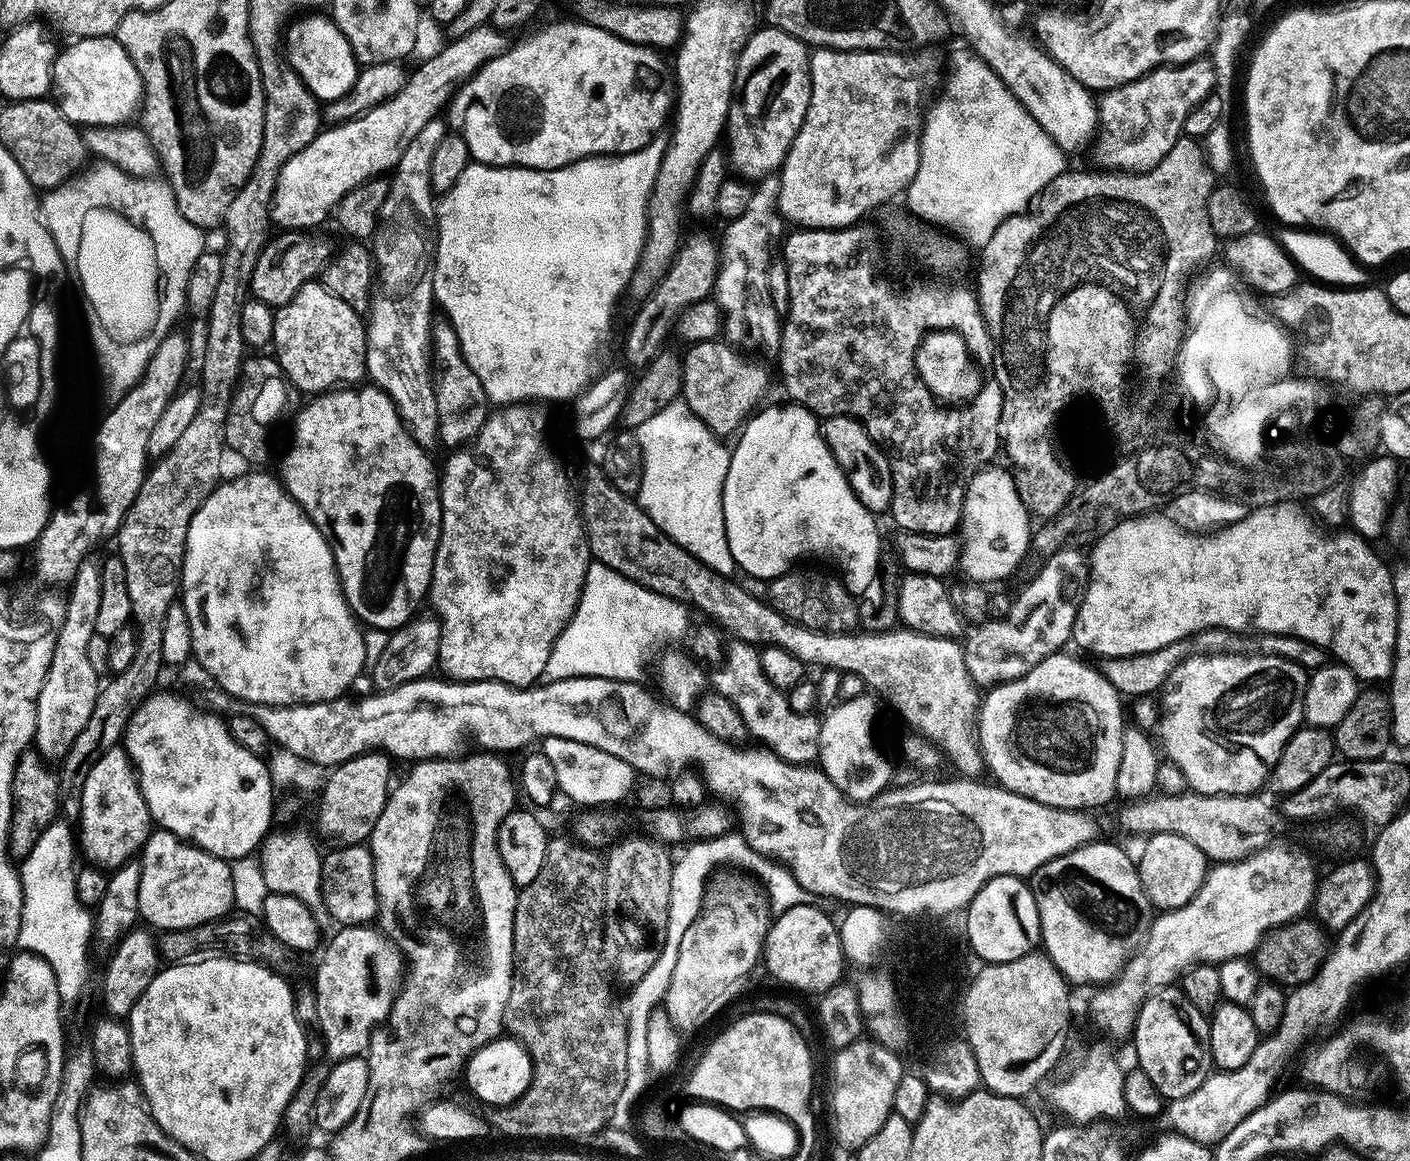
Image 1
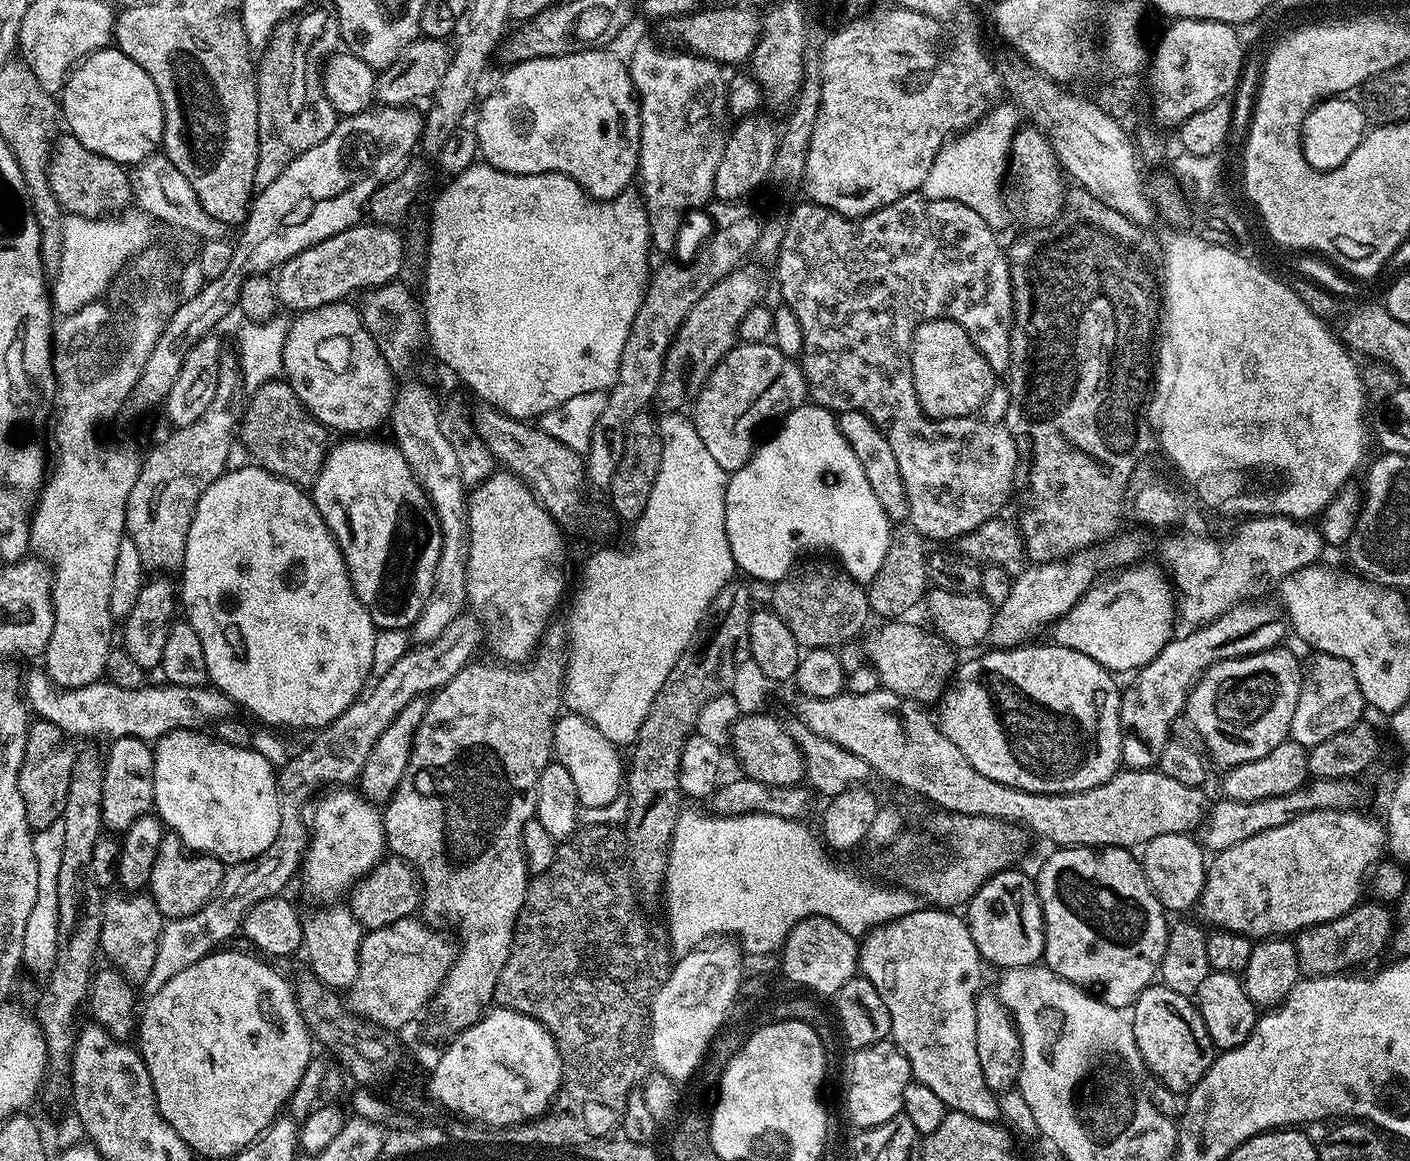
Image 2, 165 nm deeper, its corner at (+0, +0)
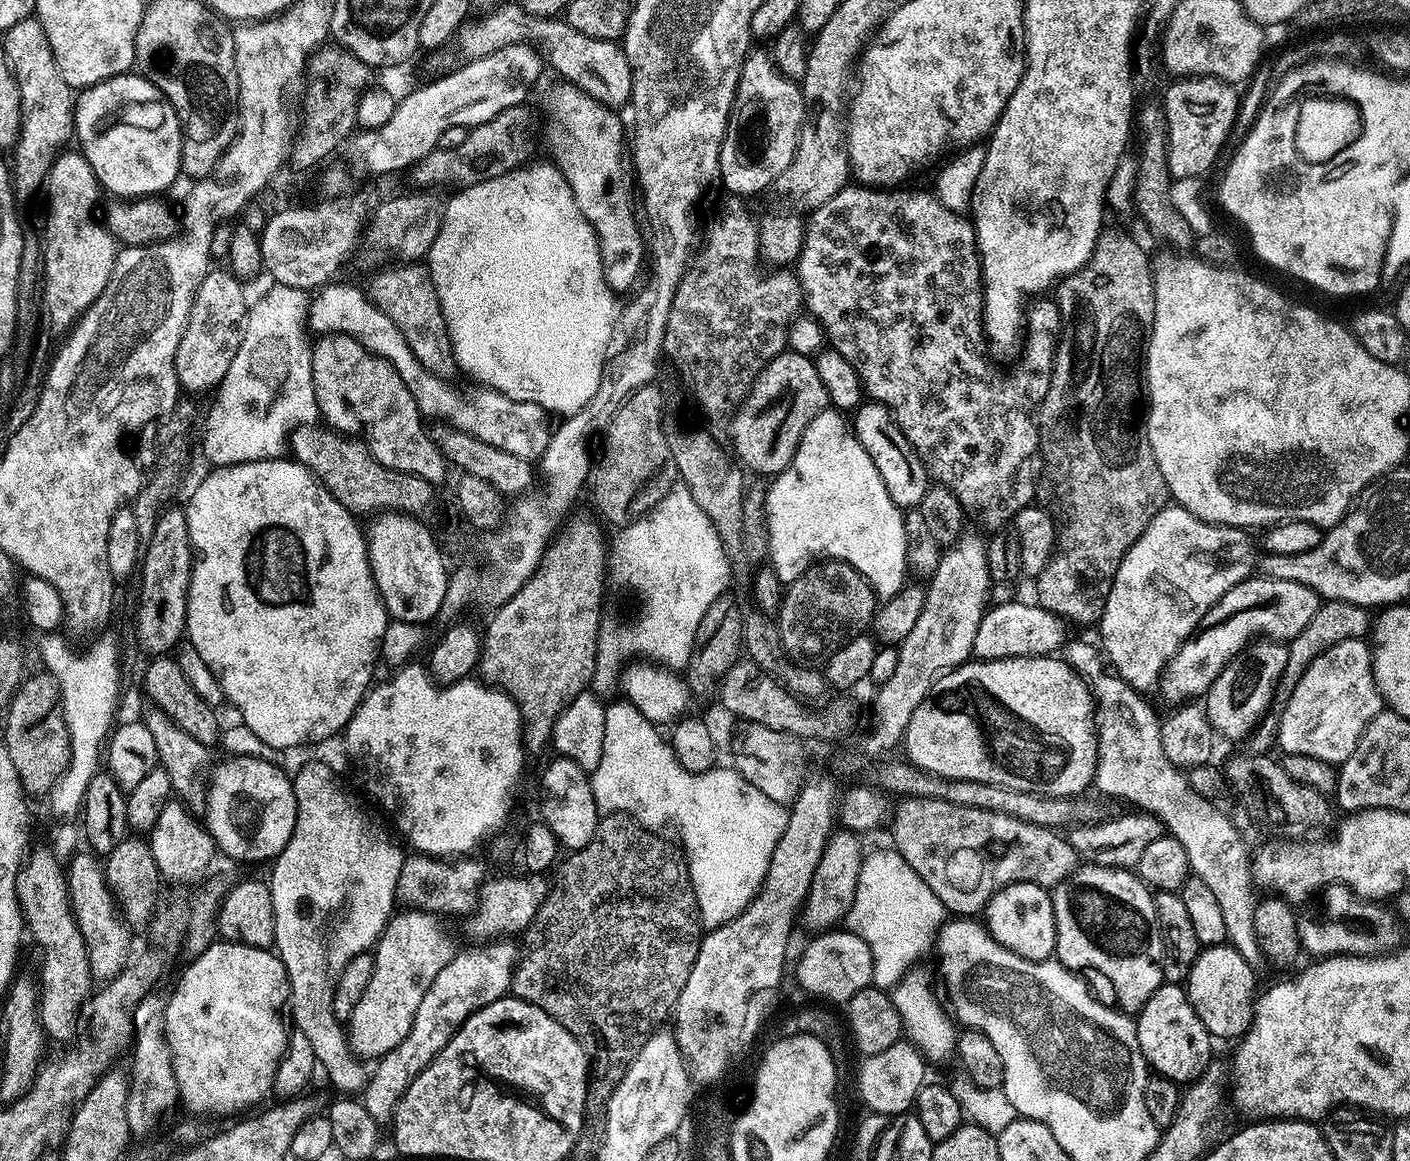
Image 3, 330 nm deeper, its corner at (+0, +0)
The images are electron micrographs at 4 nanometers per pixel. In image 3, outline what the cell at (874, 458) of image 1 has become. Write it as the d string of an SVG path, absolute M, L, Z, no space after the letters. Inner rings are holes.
M875 402L861 403L851 417L850 427L858 438L862 450L870 454L870 462L874 462L874 470L882 478L886 486L886 494L898 505L901 510L919 509L925 494L930 489L930 477L924 471L924 463L918 458L904 437L904 430L897 426L886 406Z

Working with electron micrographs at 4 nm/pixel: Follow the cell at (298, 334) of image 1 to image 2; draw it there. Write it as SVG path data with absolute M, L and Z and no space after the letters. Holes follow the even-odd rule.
M351 303L327 304L299 313L288 325L286 342L282 350L283 375L294 394L305 405L318 423L333 433L372 434L375 428L385 427L392 414L394 399L394 374L388 369L386 358L378 350L374 338L366 330L359 311Z

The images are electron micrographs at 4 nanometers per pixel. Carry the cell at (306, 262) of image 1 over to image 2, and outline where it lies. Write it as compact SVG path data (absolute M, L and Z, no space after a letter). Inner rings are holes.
M361 222L294 254L280 265L274 276L279 303L284 308L293 308L293 313L299 314L309 312L311 308L347 301L351 292L360 294L369 288L380 288L384 284L393 283L404 264L404 240L396 232L399 231L395 227L386 224Z

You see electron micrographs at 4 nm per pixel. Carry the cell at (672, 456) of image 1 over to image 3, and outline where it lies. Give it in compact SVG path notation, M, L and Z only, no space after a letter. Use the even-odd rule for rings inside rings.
M677 486L673 492L666 493L645 516L638 516L617 531L620 533L613 544L611 541L610 555L606 560L606 572L611 583L613 580L618 587L633 592L640 605L629 620L605 619L600 625L596 669L591 683L591 687L600 694L605 694L604 692L610 691L612 687L616 688L621 679L622 666L637 658L663 669L687 669L702 614L706 614L708 607L728 590L730 571L723 540L714 522L694 502L685 487Z

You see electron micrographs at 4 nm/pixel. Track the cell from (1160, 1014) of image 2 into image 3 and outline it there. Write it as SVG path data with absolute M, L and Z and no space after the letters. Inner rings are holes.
M1161 984L1134 1023L1138 1046L1153 1073L1177 1082L1192 1082L1205 1075L1204 1067L1212 1060L1214 1037L1202 1026L1202 1018L1190 1006L1188 993L1181 985Z

